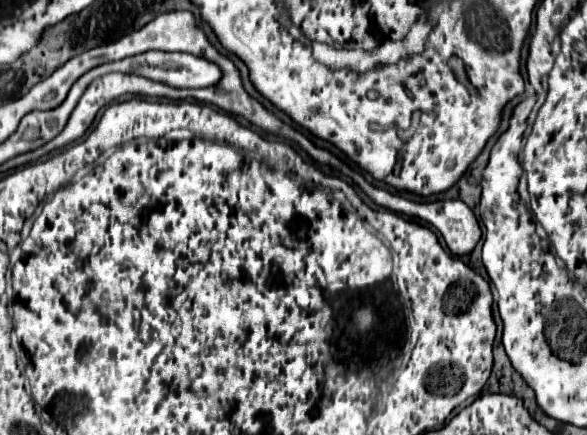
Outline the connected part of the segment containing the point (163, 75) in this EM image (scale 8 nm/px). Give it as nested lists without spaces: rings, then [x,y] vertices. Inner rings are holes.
[[[158,50],[124,58],[124,74],[140,74],[156,82],[168,82],[168,86],[184,86],[184,88],[208,88],[216,86],[222,80],[220,66],[202,56],[192,56],[186,52],[158,52]]]

